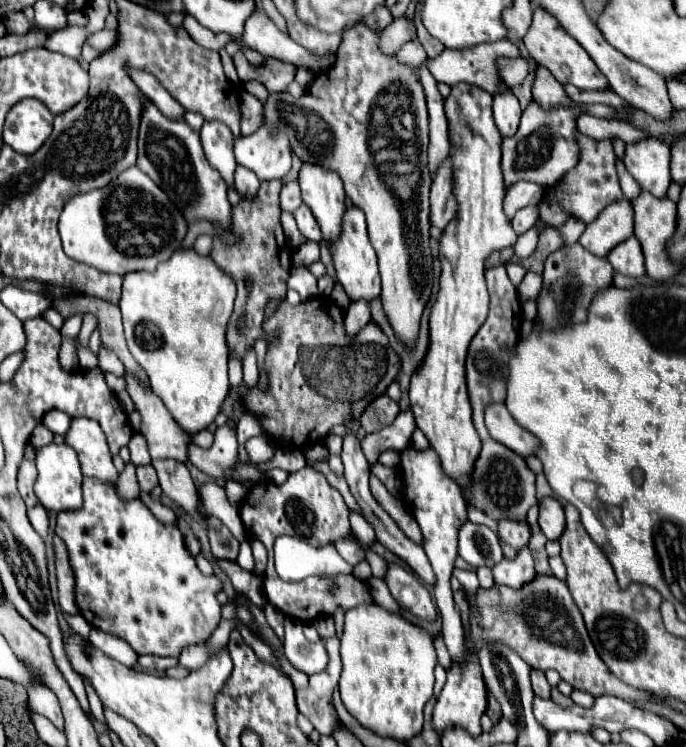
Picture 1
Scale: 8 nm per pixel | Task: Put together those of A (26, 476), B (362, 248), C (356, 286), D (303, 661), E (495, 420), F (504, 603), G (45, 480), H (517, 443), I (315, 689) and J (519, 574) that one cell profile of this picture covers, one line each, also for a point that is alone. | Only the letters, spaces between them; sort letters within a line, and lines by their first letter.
A
B C
D
E H
F
G
I
J

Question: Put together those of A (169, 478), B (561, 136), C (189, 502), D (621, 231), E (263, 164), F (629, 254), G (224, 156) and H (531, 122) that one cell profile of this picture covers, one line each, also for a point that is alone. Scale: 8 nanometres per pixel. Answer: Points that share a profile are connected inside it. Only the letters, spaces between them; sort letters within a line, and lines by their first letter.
A C
B H
D
E
F
G

